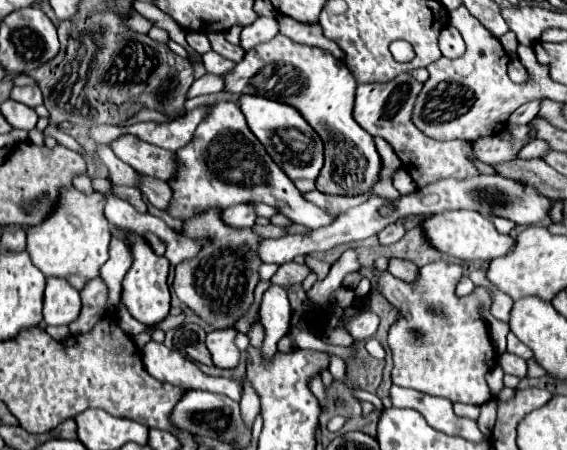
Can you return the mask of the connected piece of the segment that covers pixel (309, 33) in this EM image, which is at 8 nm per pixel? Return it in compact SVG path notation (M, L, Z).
M278 16L278 24L280 24L280 34L282 36L288 36L290 40L294 40L298 44L322 48L322 50L330 52L332 56L342 58L340 48L322 36L320 24L314 24L314 26L312 24L296 24L292 18L286 18L286 16Z

